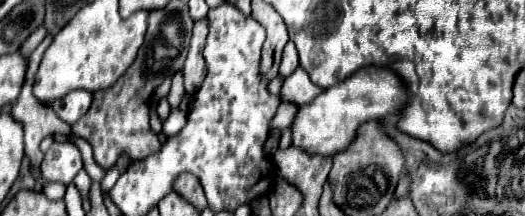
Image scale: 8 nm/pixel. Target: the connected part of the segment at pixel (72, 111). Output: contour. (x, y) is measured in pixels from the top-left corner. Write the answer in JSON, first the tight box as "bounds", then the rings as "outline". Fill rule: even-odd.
{"bounds":[51,92,93,126],"outline":[[[71,92],[71,94],[67,94],[67,98],[55,100],[51,104],[51,108],[59,116],[59,120],[73,126],[87,112],[87,106],[91,106],[91,100],[93,100],[93,94]]]}

